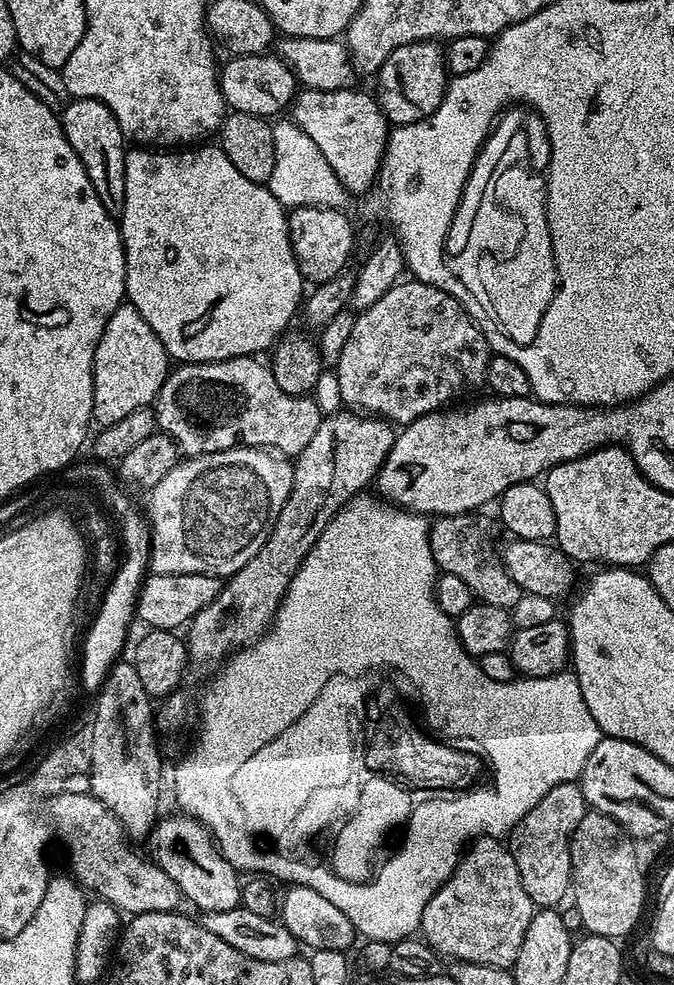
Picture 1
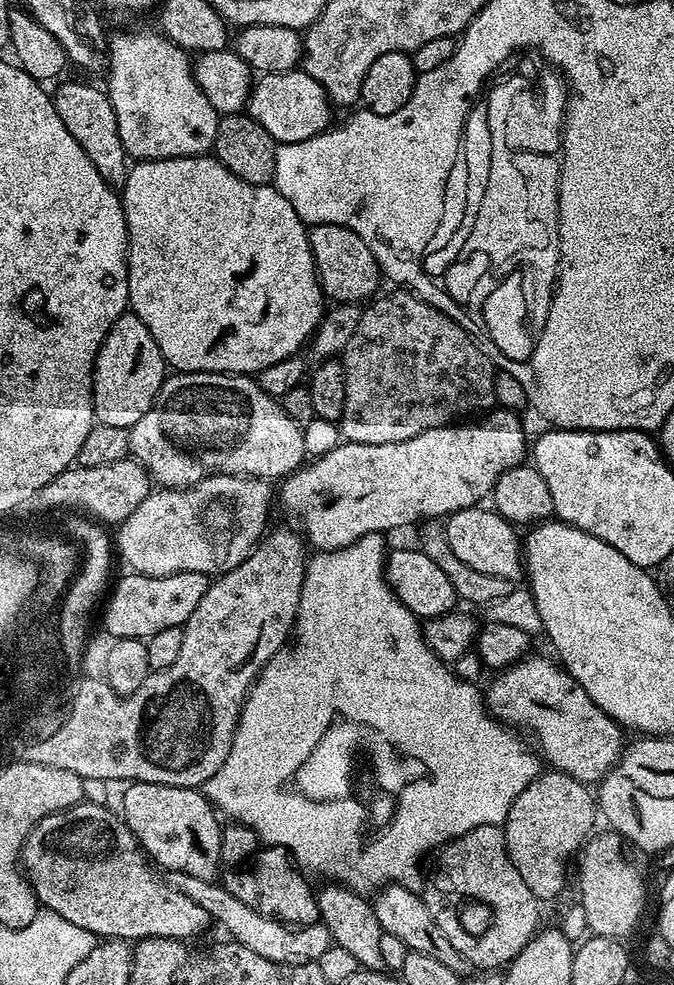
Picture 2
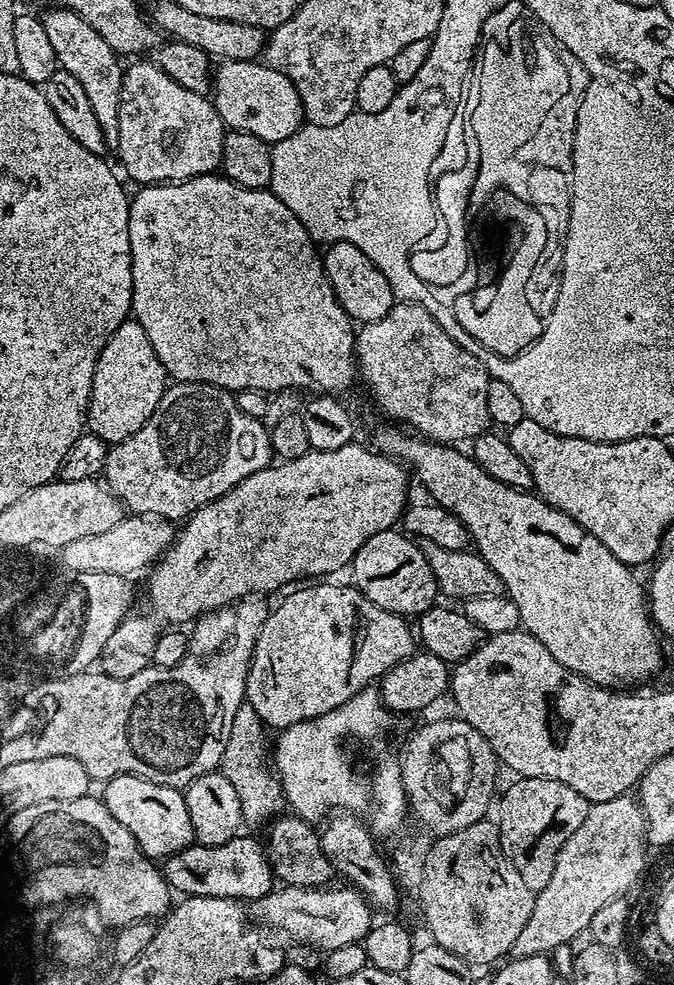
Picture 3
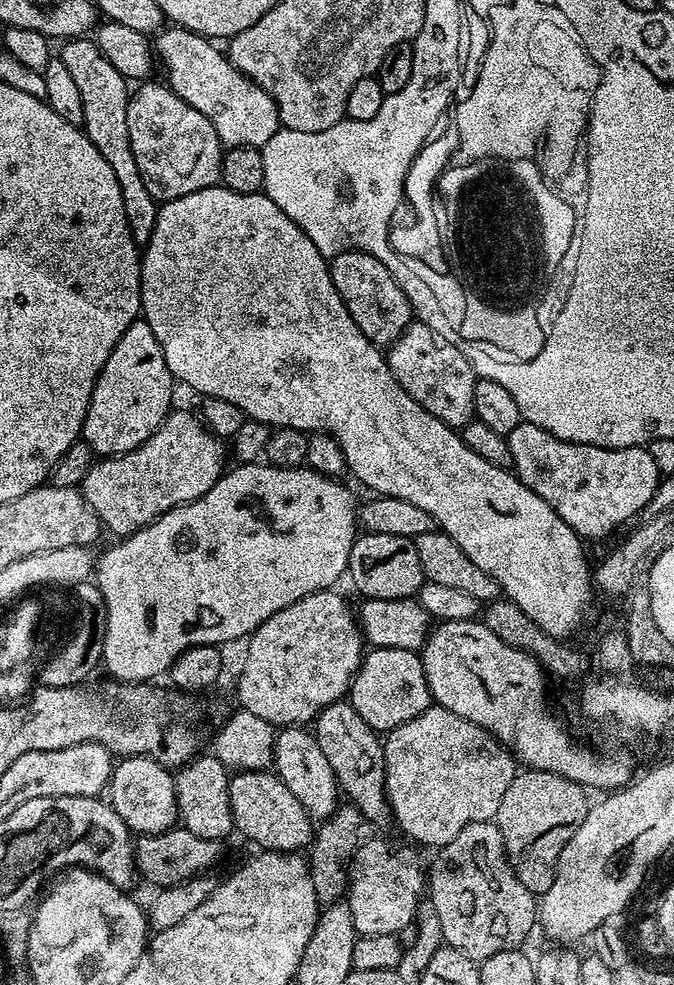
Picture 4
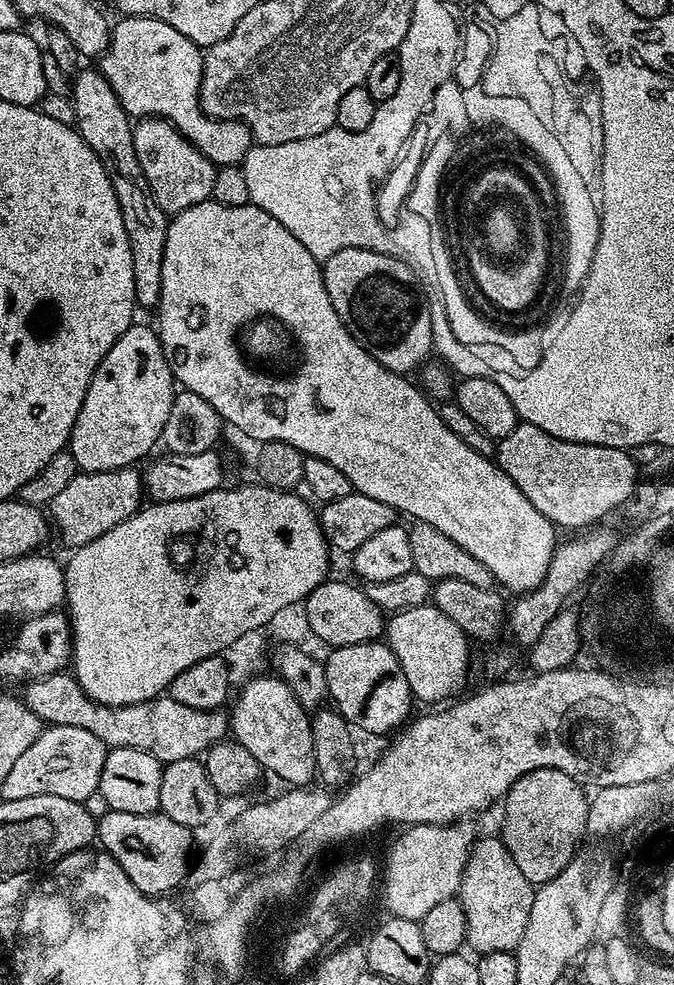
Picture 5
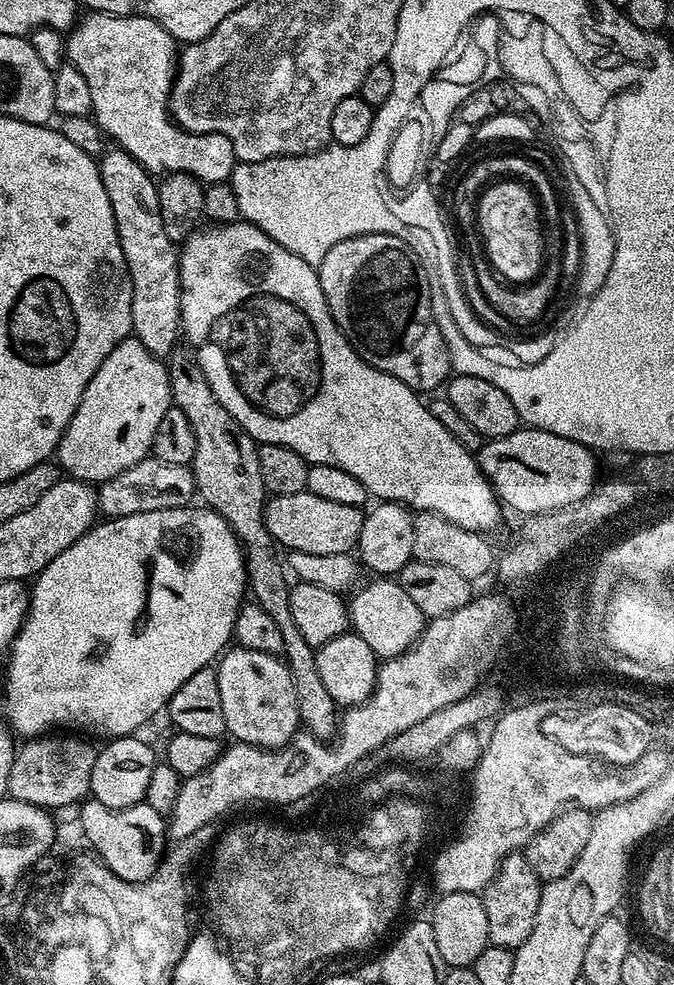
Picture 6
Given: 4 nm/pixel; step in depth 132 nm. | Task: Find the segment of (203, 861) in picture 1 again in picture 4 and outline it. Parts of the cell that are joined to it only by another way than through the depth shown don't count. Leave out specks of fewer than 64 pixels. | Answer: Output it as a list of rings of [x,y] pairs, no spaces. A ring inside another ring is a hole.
[[[125,756],[112,769],[109,783],[113,810],[133,833],[153,836],[177,823],[176,781],[173,773],[148,756]]]

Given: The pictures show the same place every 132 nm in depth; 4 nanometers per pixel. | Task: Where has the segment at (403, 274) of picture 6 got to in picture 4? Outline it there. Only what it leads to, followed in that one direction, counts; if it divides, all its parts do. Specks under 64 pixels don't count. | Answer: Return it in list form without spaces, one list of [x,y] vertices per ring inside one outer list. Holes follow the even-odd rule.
[[[355,250],[343,252],[331,257],[330,271],[334,290],[338,290],[346,310],[350,310],[350,318],[358,322],[358,330],[362,330],[362,334],[366,334],[372,344],[392,345],[413,323],[414,309],[406,294],[402,294],[402,286],[398,286],[394,274],[390,274],[390,270],[386,270],[378,258]]]

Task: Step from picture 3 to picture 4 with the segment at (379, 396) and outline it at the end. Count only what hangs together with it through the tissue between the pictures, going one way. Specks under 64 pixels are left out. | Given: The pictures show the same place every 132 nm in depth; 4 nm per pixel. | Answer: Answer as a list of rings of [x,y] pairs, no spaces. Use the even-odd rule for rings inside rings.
[[[419,322],[409,324],[408,329],[387,349],[386,359],[394,378],[434,418],[438,418],[446,426],[457,430],[464,429],[474,419],[474,386],[477,382],[475,370],[462,358],[458,346],[446,342],[430,326]]]

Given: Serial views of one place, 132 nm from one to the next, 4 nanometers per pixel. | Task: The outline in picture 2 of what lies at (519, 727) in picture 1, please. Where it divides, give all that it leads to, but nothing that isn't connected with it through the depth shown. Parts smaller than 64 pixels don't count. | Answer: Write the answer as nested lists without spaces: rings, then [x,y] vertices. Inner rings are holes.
[[[371,532],[368,536],[363,536],[362,538],[358,538],[351,544],[350,546],[346,546],[345,548],[339,548],[338,550],[334,550],[333,552],[322,552],[317,551],[315,553],[316,557],[309,559],[307,561],[306,567],[304,569],[304,581],[302,582],[302,594],[300,595],[300,605],[298,606],[298,610],[296,611],[296,626],[294,629],[294,639],[291,641],[290,649],[292,648],[292,652],[288,652],[289,650],[281,650],[277,652],[276,656],[270,663],[265,666],[259,676],[257,676],[256,681],[252,684],[252,689],[248,692],[248,697],[244,699],[244,705],[242,706],[242,710],[240,711],[240,722],[236,725],[236,733],[234,734],[234,738],[232,739],[232,749],[230,750],[230,754],[226,758],[226,762],[220,769],[218,770],[218,774],[214,774],[214,778],[210,778],[206,781],[205,784],[202,786],[202,791],[205,796],[208,798],[209,804],[215,806],[221,813],[222,811],[225,812],[226,815],[229,817],[227,818],[229,821],[238,823],[238,824],[245,824],[250,830],[254,830],[256,832],[257,841],[263,842],[265,845],[271,846],[273,848],[284,848],[288,851],[289,857],[305,873],[311,874],[313,872],[316,876],[325,876],[325,881],[328,882],[335,882],[337,885],[343,885],[346,888],[352,889],[353,892],[361,893],[361,894],[372,894],[375,893],[377,890],[384,887],[386,884],[400,884],[403,888],[411,888],[413,890],[419,889],[422,884],[422,872],[420,876],[420,859],[423,858],[424,852],[428,852],[433,848],[433,850],[439,849],[441,846],[448,843],[450,840],[457,840],[462,834],[466,834],[470,830],[474,830],[474,826],[490,826],[491,824],[498,824],[503,825],[503,822],[506,817],[508,817],[508,811],[510,810],[510,806],[514,806],[514,798],[518,798],[518,794],[522,794],[522,790],[526,790],[526,786],[530,786],[530,782],[535,780],[537,776],[540,775],[542,771],[542,760],[539,755],[530,747],[529,741],[527,739],[519,740],[518,737],[515,736],[513,729],[509,727],[507,723],[501,722],[497,719],[496,716],[489,711],[489,708],[486,703],[486,696],[483,691],[479,692],[479,687],[476,684],[471,684],[470,682],[466,682],[465,680],[461,680],[459,676],[456,675],[455,671],[449,665],[445,664],[444,661],[439,660],[437,656],[434,654],[434,650],[430,650],[430,646],[424,641],[424,630],[421,624],[421,621],[417,618],[413,612],[410,611],[408,607],[405,606],[398,599],[395,594],[392,593],[392,588],[388,584],[388,578],[386,575],[386,547],[384,548],[384,540],[385,537],[378,532]],[[337,725],[351,725],[351,726],[359,726],[359,725],[375,725],[376,727],[380,727],[384,729],[384,732],[389,732],[389,734],[393,735],[393,739],[397,740],[397,744],[400,744],[400,747],[409,750],[412,753],[415,753],[415,763],[417,765],[424,764],[424,768],[428,771],[428,780],[417,780],[413,779],[409,783],[405,783],[403,785],[402,791],[399,793],[398,799],[395,801],[395,812],[392,815],[391,820],[388,821],[387,824],[383,825],[379,829],[377,836],[373,838],[373,840],[368,840],[364,844],[364,820],[366,822],[366,808],[365,805],[360,805],[358,801],[352,800],[353,798],[345,798],[340,800],[310,800],[307,796],[303,794],[297,794],[297,796],[284,796],[284,788],[283,784],[287,782],[288,779],[290,781],[297,775],[297,772],[302,767],[302,765],[307,762],[307,759],[310,758],[313,750],[315,747],[318,746],[319,740],[322,738],[325,731],[332,726]]]

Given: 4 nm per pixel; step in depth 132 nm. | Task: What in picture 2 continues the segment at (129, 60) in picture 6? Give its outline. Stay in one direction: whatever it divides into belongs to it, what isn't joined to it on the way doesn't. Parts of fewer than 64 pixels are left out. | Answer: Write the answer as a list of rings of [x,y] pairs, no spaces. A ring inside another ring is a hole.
[[[303,70],[261,75],[253,83],[252,94],[246,105],[247,115],[252,116],[258,126],[264,127],[266,134],[270,134],[277,145],[289,144],[305,136],[319,136],[320,133],[329,131],[333,123],[332,111],[334,105],[326,90]]]

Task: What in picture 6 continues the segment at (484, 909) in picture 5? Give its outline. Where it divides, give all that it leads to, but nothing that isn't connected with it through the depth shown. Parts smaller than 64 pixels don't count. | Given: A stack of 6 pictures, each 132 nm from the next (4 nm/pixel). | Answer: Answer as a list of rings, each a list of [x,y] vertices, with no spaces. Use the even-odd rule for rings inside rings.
[[[523,851],[511,852],[500,863],[496,877],[490,881],[482,893],[486,906],[486,918],[490,922],[488,939],[491,943],[515,950],[522,942],[526,942],[526,938],[530,938],[538,914],[541,887],[540,876],[534,874],[528,857]]]

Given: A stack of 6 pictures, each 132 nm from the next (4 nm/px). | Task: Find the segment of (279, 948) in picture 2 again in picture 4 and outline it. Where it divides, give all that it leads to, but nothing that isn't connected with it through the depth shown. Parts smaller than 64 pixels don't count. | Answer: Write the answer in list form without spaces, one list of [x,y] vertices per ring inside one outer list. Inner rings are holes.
[[[365,839],[353,852],[346,903],[359,935],[396,936],[403,928],[412,926],[425,892],[425,869],[420,869],[420,860],[410,849],[391,848],[384,840]]]

